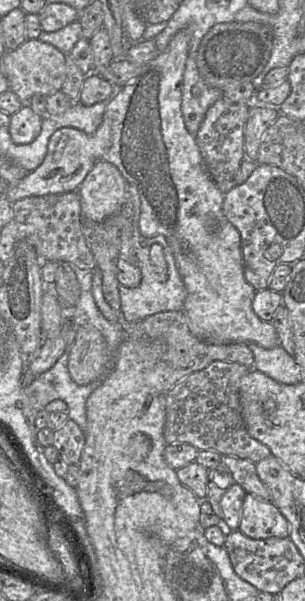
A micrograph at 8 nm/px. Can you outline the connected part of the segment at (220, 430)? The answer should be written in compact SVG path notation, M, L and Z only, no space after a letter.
M216 361L175 384L165 396L166 443L188 443L199 451L212 450L254 463L268 457L270 449L249 435L242 417L240 382L250 370L242 364Z

